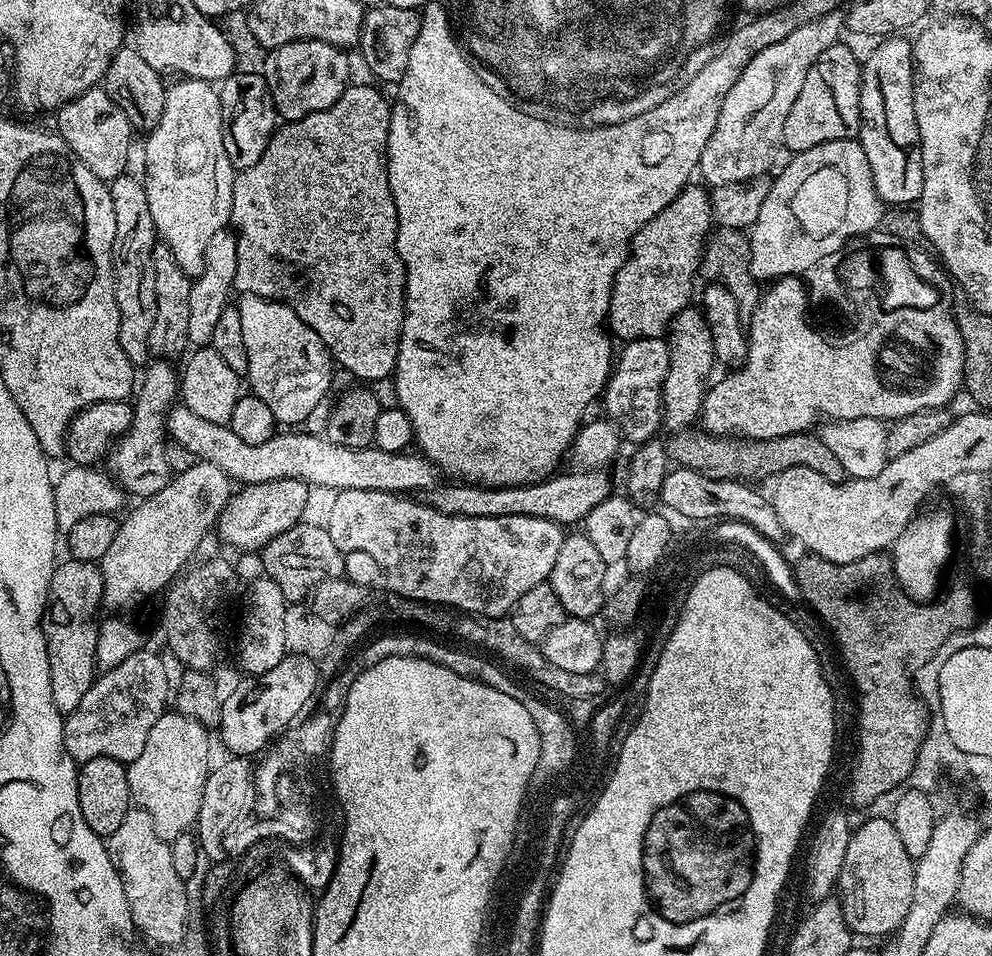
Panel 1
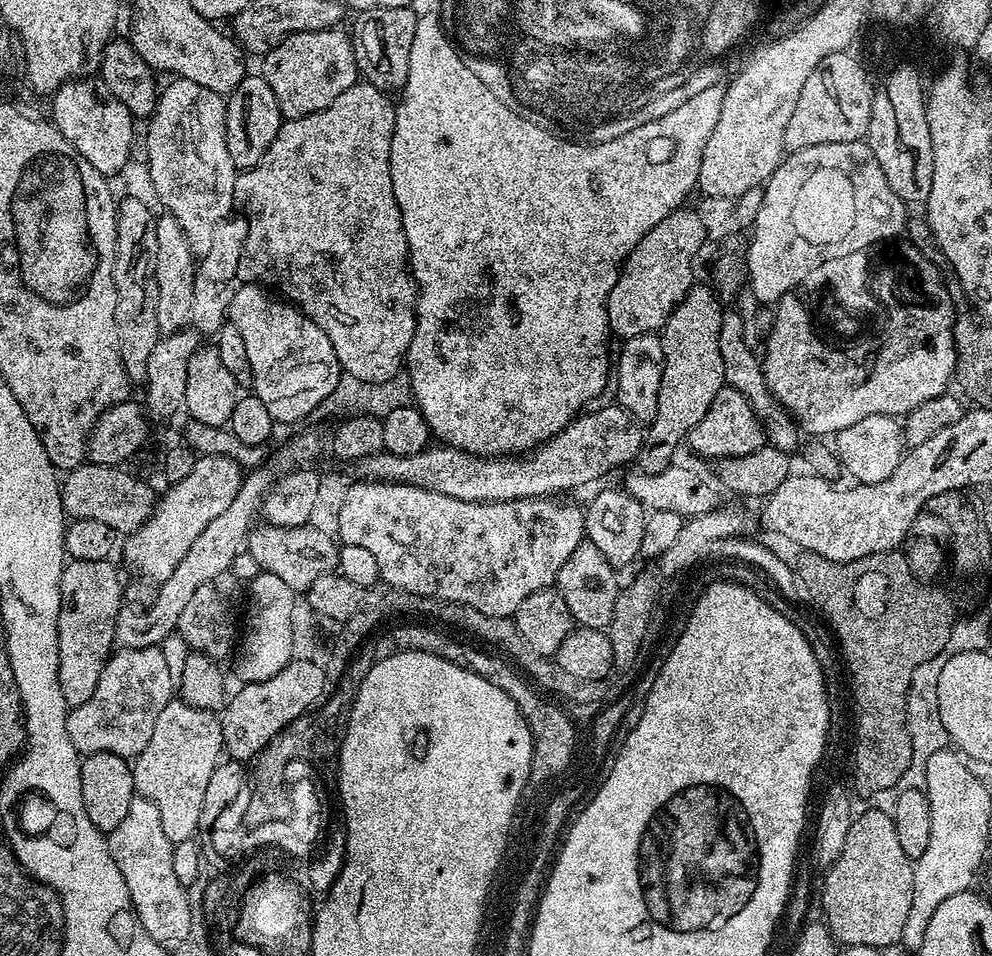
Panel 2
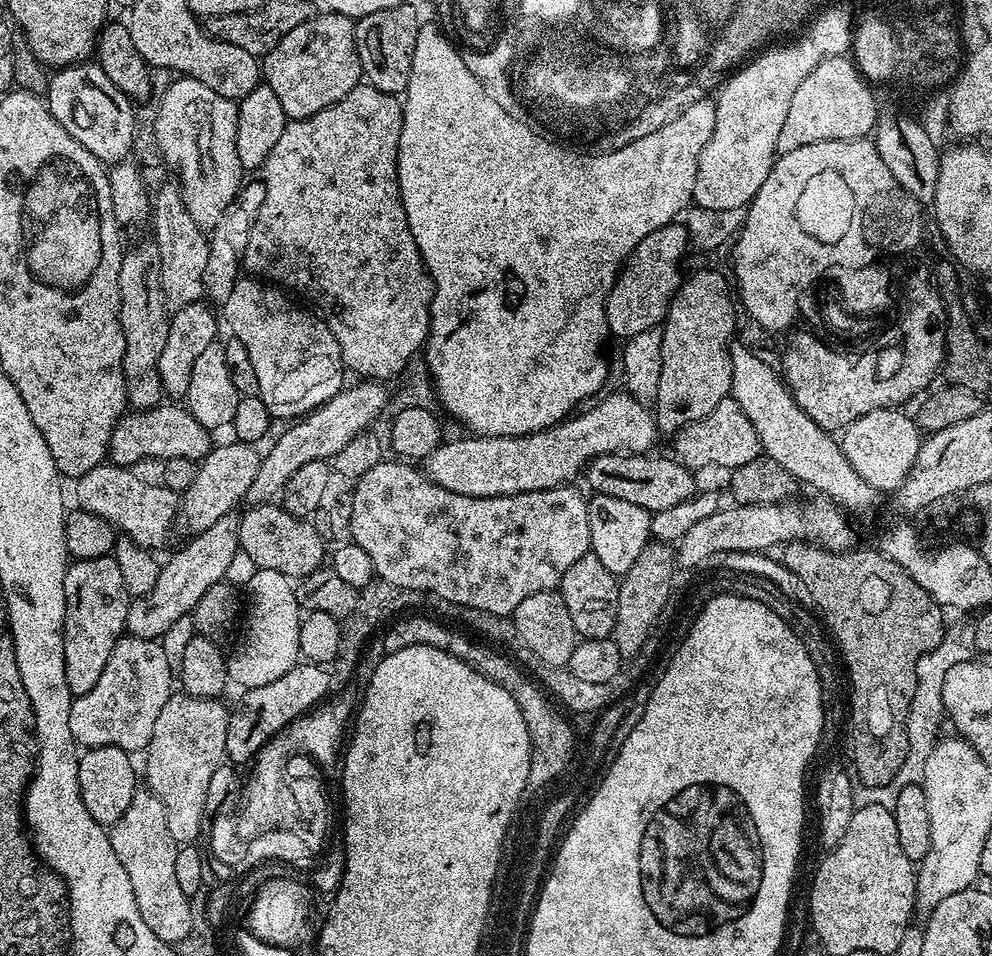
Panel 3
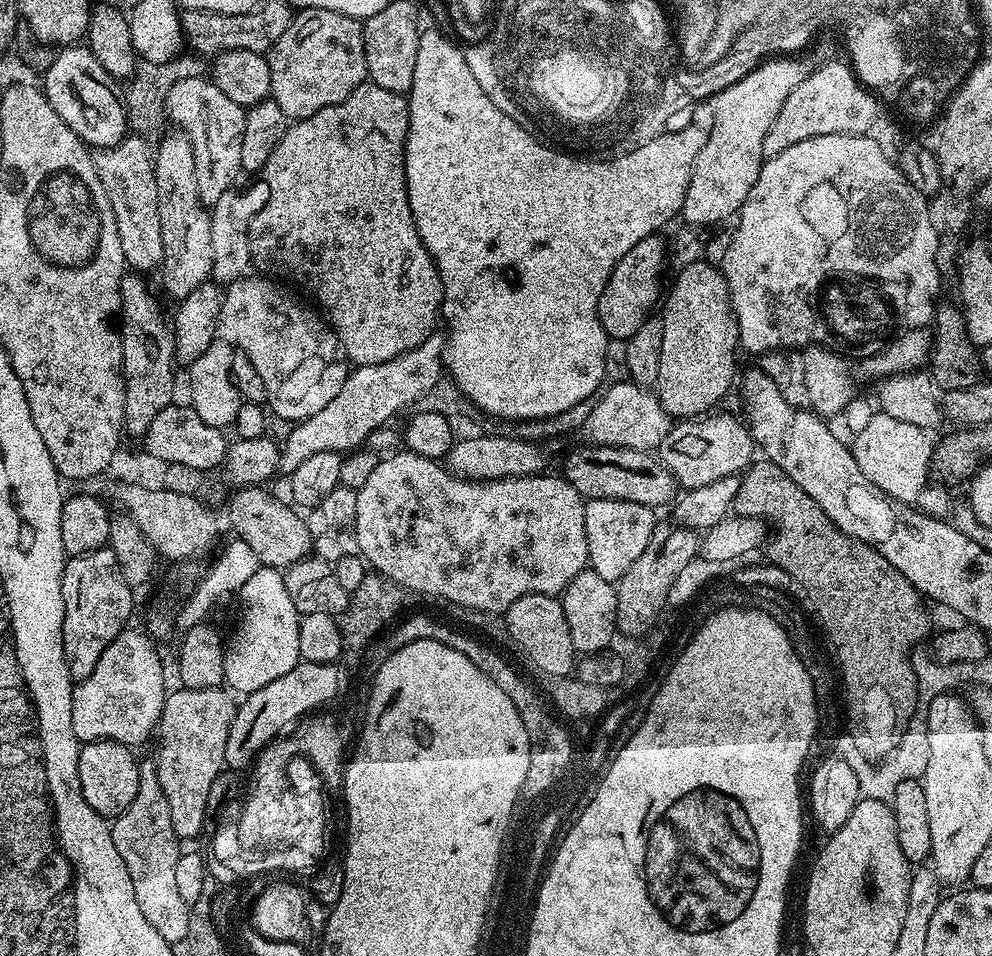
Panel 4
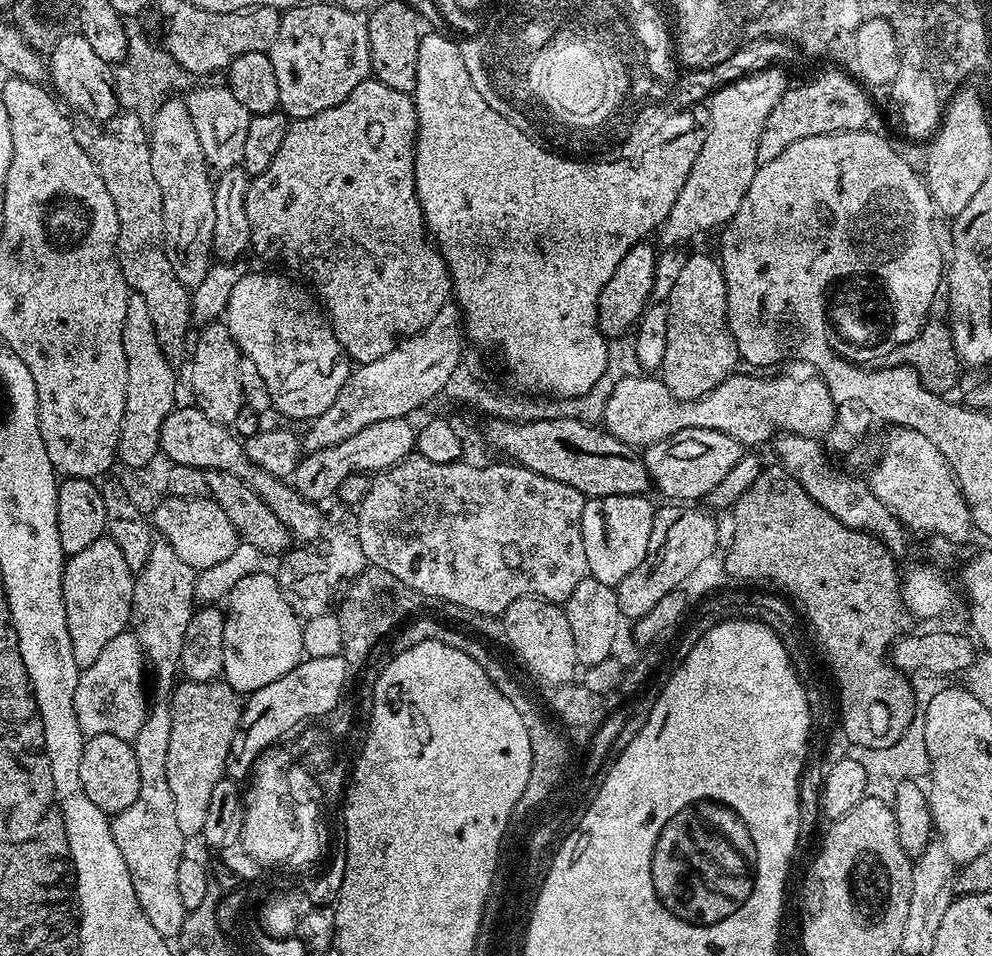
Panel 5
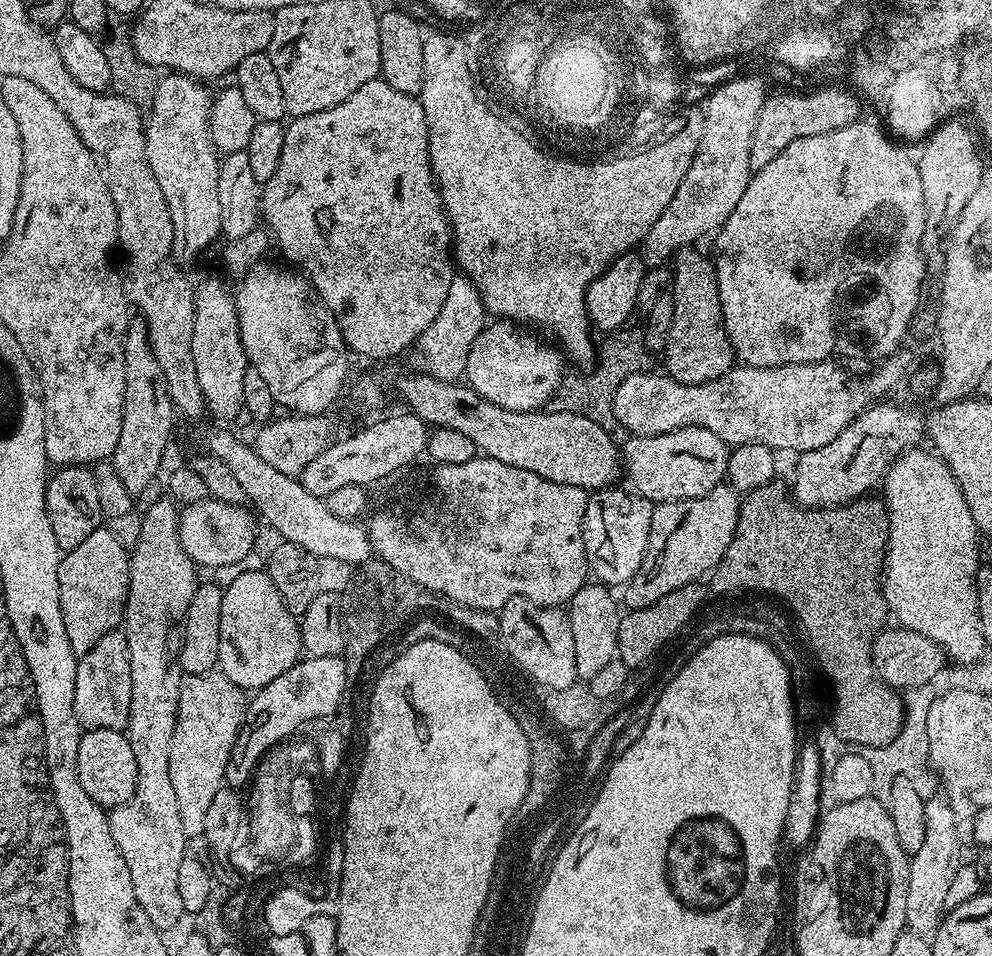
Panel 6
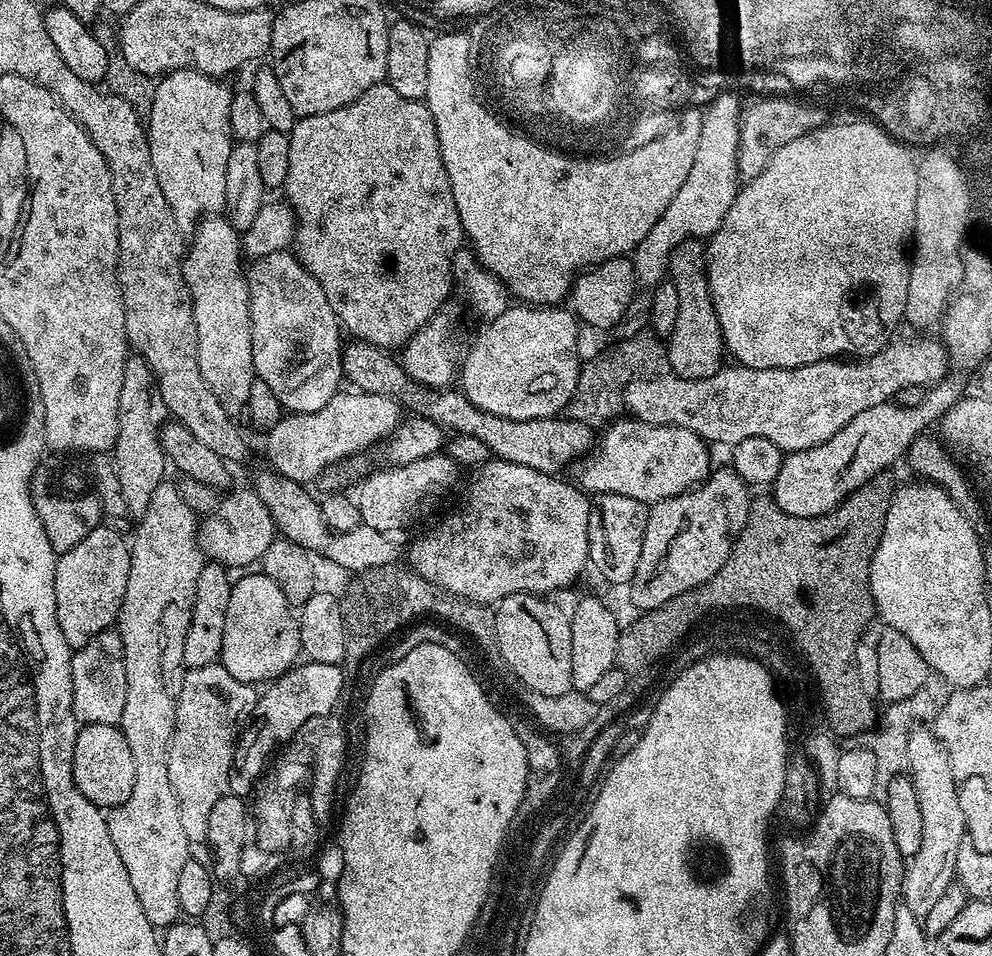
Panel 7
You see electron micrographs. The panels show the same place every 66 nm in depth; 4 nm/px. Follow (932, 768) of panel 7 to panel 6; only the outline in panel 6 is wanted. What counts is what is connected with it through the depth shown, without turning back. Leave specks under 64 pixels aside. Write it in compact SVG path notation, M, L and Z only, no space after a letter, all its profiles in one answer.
M943 795L925 799L926 806L926 838L922 846L918 849L918 854L914 854L908 861L910 870L910 882L906 886L906 925L911 931L919 934L932 934L940 927L941 920L946 915L946 893L950 886L950 881L954 879L954 874L958 874L962 863L960 857L960 847L962 841L956 829L955 814Z

